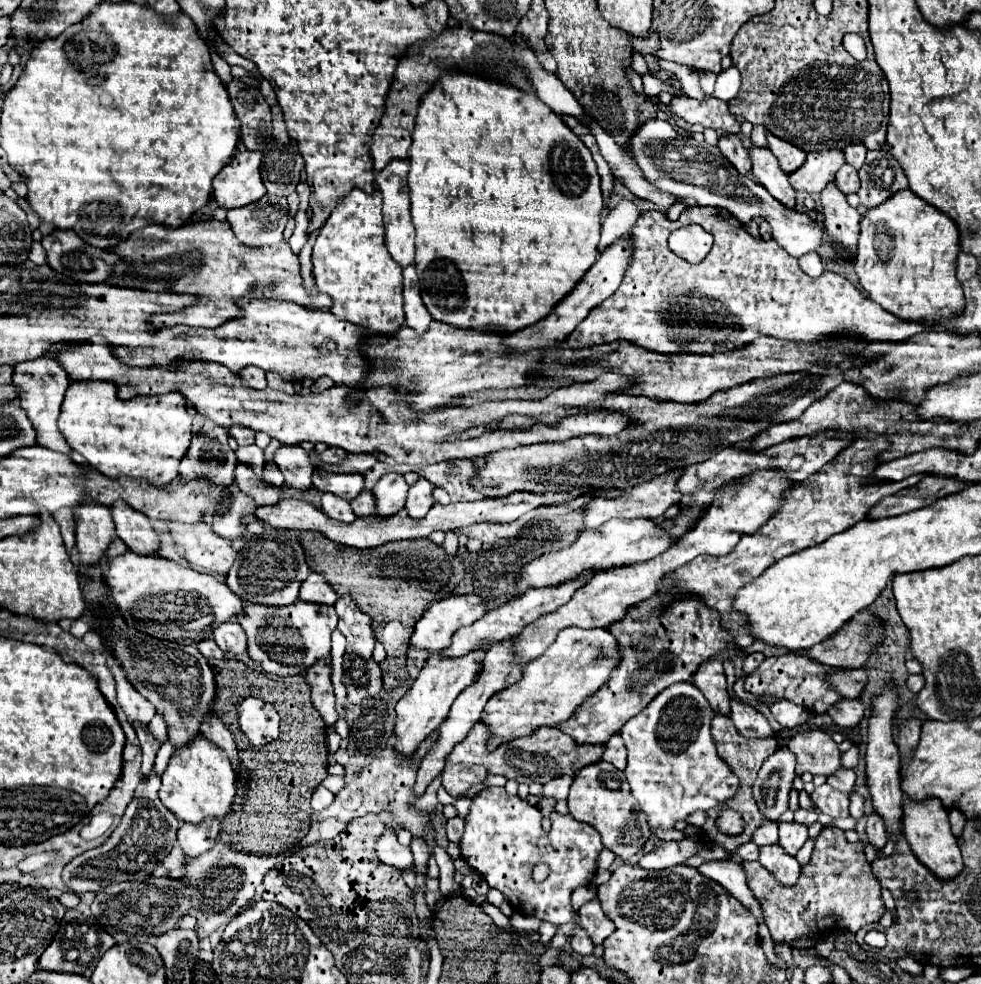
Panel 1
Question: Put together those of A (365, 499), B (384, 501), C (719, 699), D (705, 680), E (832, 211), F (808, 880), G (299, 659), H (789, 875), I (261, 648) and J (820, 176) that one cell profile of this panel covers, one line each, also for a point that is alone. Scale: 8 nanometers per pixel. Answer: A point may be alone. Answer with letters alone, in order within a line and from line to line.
A
B
C D
E
F
G I
H
J

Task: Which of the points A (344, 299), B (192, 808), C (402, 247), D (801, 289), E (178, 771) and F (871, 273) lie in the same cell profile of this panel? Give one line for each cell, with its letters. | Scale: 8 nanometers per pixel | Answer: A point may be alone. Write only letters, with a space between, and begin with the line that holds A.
A
B E
C
D
F

